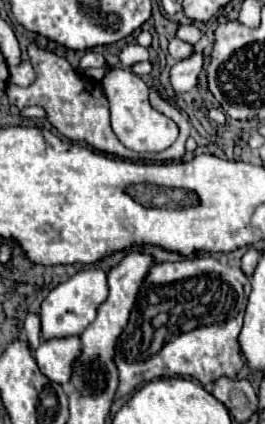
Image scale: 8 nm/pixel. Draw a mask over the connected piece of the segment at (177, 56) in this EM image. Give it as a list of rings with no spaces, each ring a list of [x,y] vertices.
[[[178,38],[170,40],[170,56],[172,56],[174,60],[182,60],[182,58],[188,58],[190,54],[192,54],[192,46],[190,46],[190,44],[186,44],[186,42],[178,40]]]

